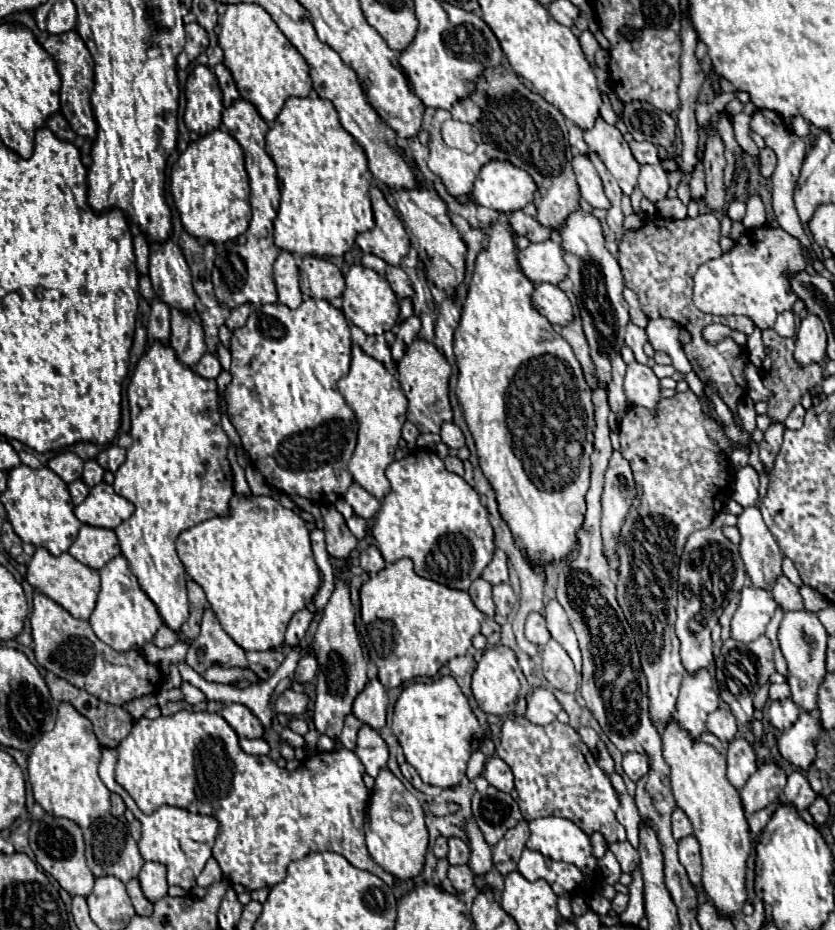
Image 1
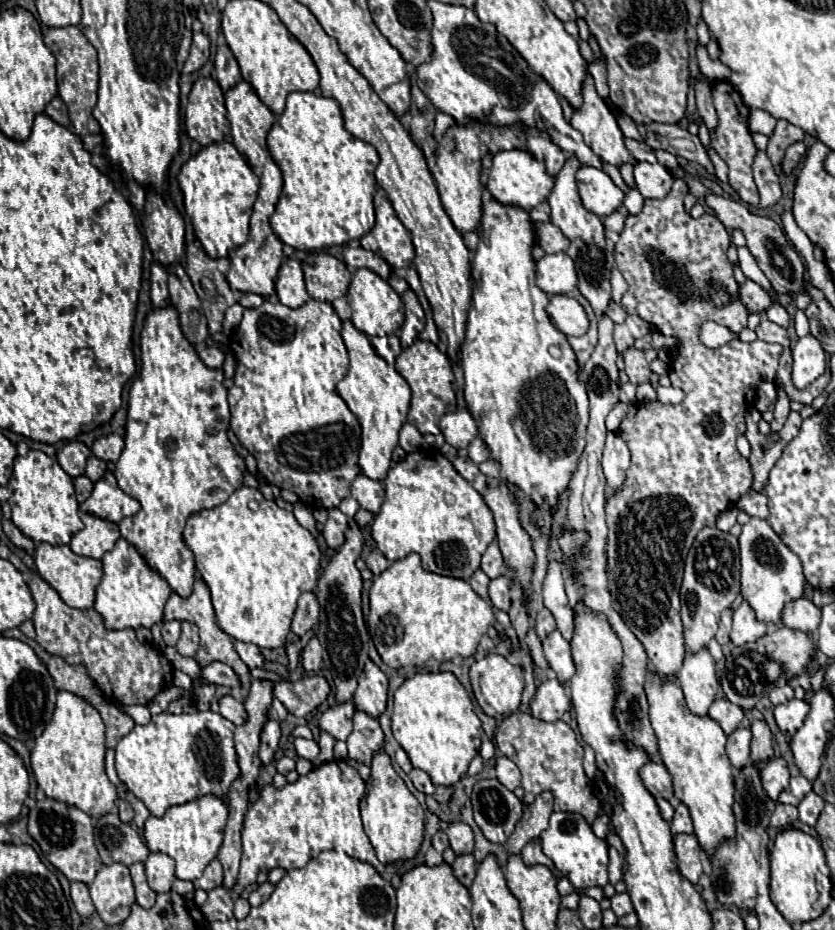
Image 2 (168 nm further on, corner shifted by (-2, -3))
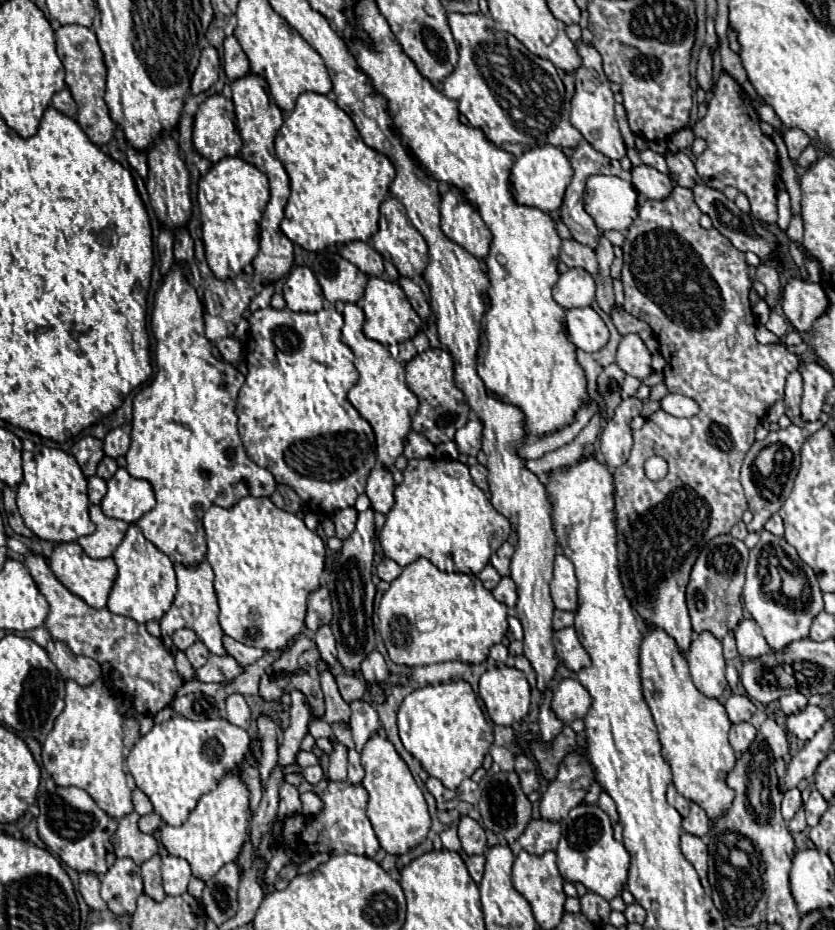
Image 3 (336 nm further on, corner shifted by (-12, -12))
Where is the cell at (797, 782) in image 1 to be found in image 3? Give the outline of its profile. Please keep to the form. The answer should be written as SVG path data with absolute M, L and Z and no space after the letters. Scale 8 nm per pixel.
M797 788L785 790L783 792L783 802L781 802L781 814L783 814L783 818L787 822L795 816L795 812L799 810L799 806L801 806L801 792Z

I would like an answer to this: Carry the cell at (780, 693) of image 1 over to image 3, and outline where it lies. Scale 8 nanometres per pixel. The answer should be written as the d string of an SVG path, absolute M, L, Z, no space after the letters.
M795 692L795 694L789 694L789 696L783 696L781 700L781 710L789 716L789 714L797 714L797 712L801 712L805 706L807 706L807 698L803 696L803 694L799 694L799 692Z

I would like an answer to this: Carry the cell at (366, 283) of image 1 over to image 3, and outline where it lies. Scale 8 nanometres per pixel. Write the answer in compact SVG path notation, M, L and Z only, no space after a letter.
M369 278L367 282L367 296L363 296L363 312L365 312L365 324L363 332L367 338L381 342L383 346L399 344L405 340L411 340L419 330L421 330L421 318L405 298L403 290L385 278Z

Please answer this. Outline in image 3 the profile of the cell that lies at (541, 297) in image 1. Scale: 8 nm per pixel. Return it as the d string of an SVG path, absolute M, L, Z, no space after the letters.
M593 308L567 310L567 332L569 340L585 352L597 352L609 342L609 330Z

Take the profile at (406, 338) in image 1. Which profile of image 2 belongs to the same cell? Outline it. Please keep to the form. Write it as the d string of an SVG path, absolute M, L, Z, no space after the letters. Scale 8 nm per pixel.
M411 289L403 295L403 303L405 303L405 323L403 323L401 331L399 331L399 339L401 339L401 347L405 349L423 331L423 327L425 327L425 313L423 313L423 307L421 307L417 295Z

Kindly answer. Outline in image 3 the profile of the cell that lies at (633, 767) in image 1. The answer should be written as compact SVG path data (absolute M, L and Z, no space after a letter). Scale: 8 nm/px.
M673 784L667 788L667 802L669 802L683 818L685 818L685 814L689 814L689 800L685 800L685 798L675 790Z

